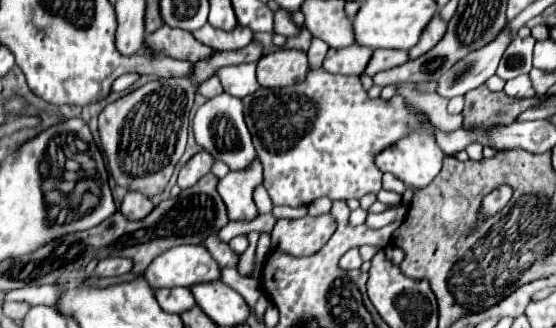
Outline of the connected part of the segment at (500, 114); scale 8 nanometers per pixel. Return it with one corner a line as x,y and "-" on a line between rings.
485,84
465,94
465,126
493,126
493,124
511,124
515,118
533,108
539,100
519,100
511,98
505,92
491,92

